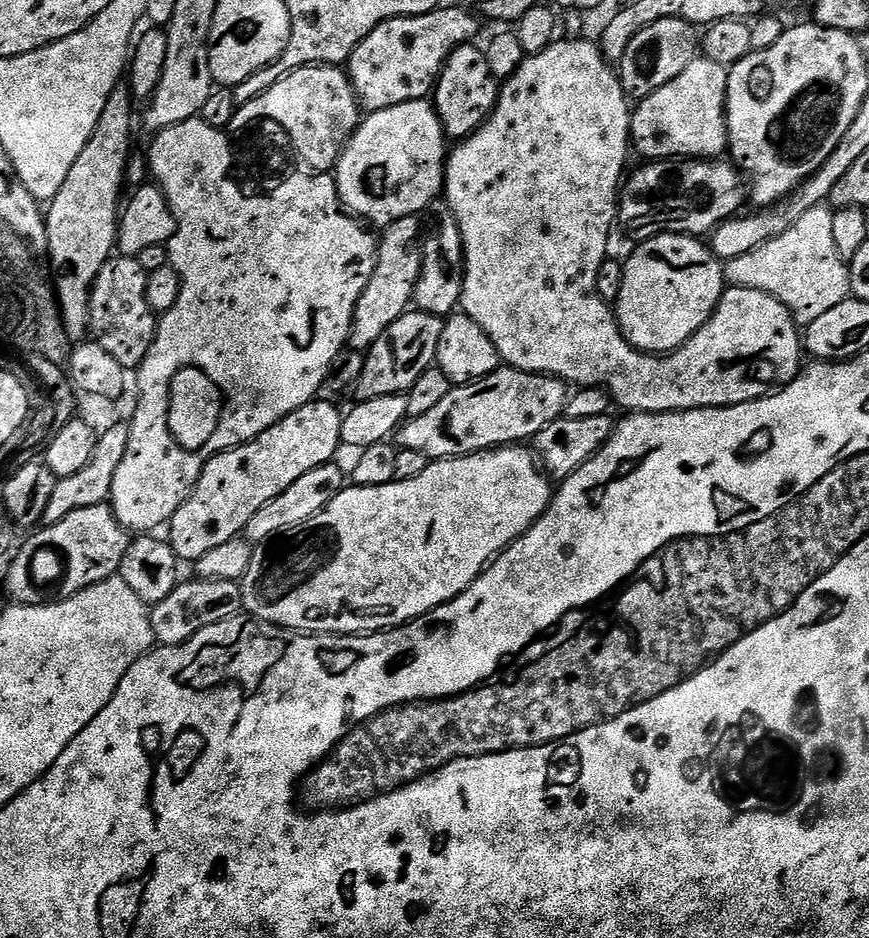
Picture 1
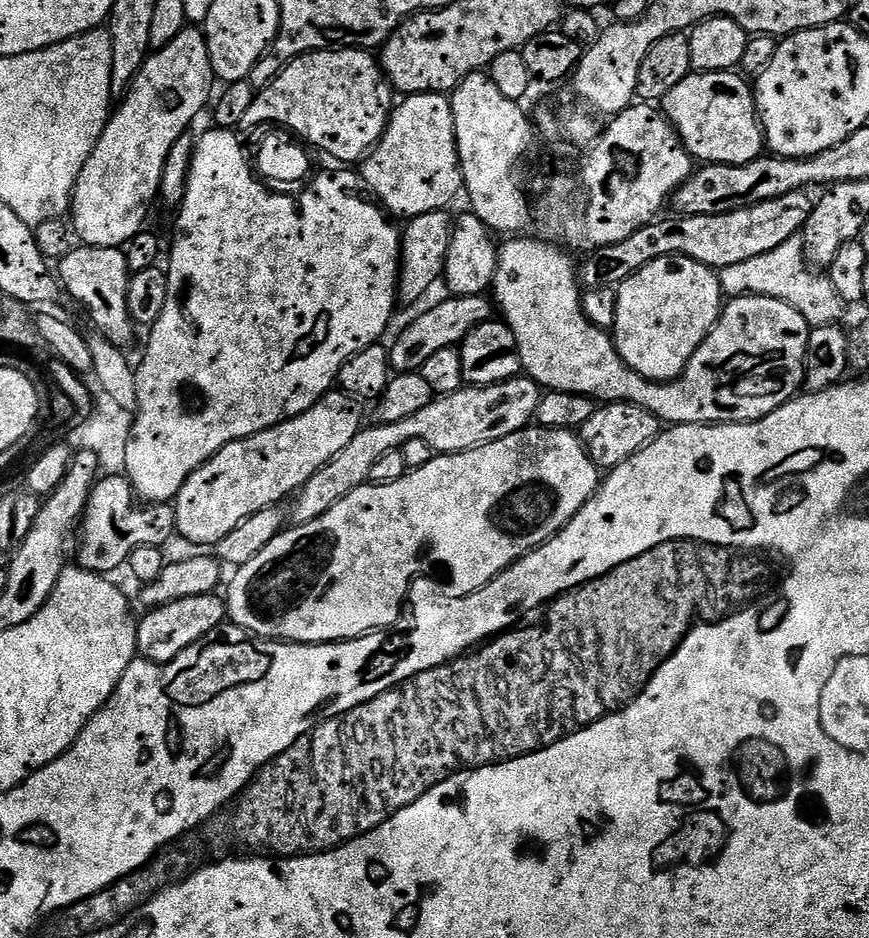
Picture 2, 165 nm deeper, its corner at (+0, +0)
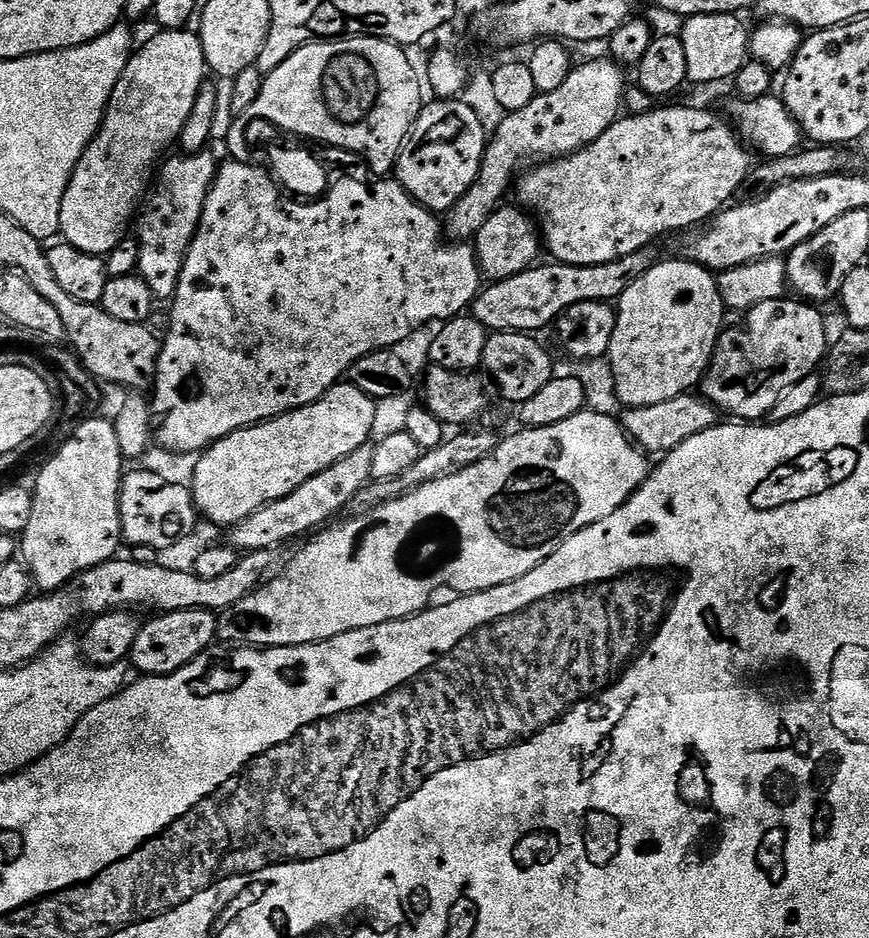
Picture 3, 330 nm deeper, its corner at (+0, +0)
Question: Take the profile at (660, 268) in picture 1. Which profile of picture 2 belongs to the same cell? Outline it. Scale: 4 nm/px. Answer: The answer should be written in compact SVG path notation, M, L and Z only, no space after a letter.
M663 256L623 280L616 288L618 310L614 339L618 354L638 374L648 380L667 382L676 380L690 362L694 350L708 337L722 311L719 275L705 264L685 256Z

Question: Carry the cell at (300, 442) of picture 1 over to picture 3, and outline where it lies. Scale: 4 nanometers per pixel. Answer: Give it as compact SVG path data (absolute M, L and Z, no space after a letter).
M338 382L313 404L261 424L251 424L214 442L199 453L200 461L190 479L197 513L210 523L231 526L242 522L242 518L250 518L254 510L286 498L302 482L322 474L326 466L334 466L346 454L365 447L373 439L376 408L377 401L362 394L358 386Z

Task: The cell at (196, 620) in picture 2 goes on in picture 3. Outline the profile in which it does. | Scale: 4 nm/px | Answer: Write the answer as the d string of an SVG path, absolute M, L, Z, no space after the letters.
M201 608L190 610L178 610L177 612L165 612L151 617L152 621L141 627L138 638L134 638L134 646L130 653L130 664L137 668L137 673L145 676L169 676L171 672L177 672L182 666L186 666L194 658L198 658L203 652L209 651L216 640L217 613L207 612Z

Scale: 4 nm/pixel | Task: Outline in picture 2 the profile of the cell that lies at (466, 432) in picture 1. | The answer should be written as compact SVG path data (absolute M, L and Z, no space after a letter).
M521 374L514 380L483 386L465 386L449 396L436 396L432 404L426 406L426 410L418 410L418 414L414 414L410 418L402 418L402 422L390 422L389 424L376 422L373 423L373 428L361 427L360 432L354 434L354 439L346 445L346 450L338 450L338 454L334 454L334 458L330 458L330 462L326 462L326 466L322 466L322 470L318 470L318 474L311 476L304 483L303 488L295 493L296 505L292 508L292 516L290 512L291 523L293 525L305 524L314 522L314 518L322 518L322 514L326 514L326 510L330 510L330 506L334 506L334 502L346 498L346 494L350 494L350 490L369 483L370 466L374 466L374 462L378 462L378 458L382 458L382 454L395 448L401 448L406 442L410 442L410 438L422 438L422 442L426 442L426 446L430 446L433 453L451 454L481 448L484 444L498 442L498 438L506 438L518 430L529 427L535 421L541 395L540 385L528 379L527 375Z

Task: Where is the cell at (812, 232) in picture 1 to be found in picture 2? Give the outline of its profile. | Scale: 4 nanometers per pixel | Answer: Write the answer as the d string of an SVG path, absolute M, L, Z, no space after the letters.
M795 235L786 242L782 242L782 246L774 246L770 254L758 254L758 258L746 258L746 262L738 262L738 266L726 266L719 269L718 275L720 290L725 297L769 296L778 298L794 306L794 310L798 310L798 314L806 318L809 326L821 328L827 324L836 324L839 316L846 311L846 305L838 292L834 290L831 278L821 273L819 276L816 272L819 271L810 266L807 258L804 257L803 239Z

